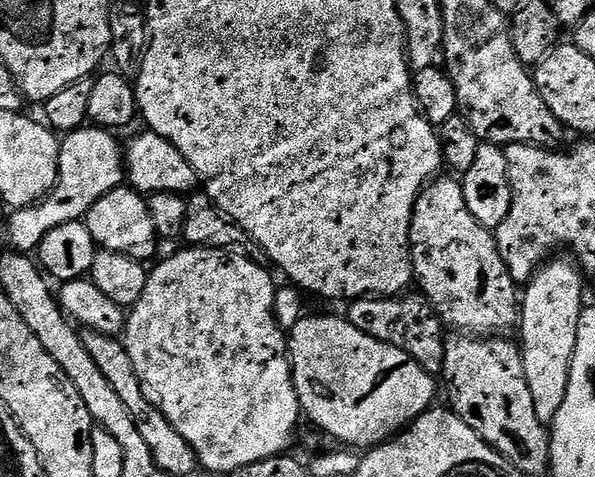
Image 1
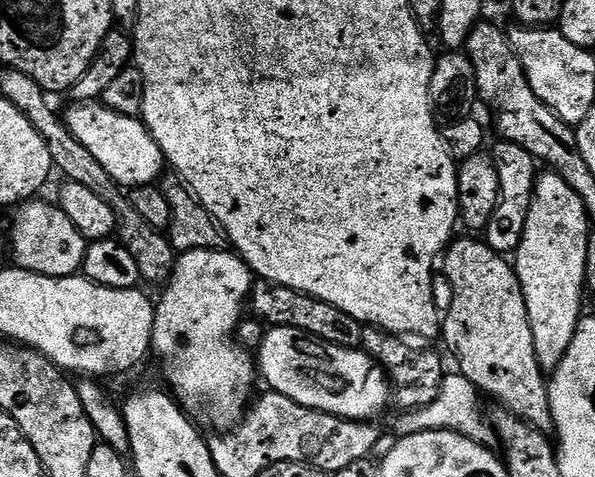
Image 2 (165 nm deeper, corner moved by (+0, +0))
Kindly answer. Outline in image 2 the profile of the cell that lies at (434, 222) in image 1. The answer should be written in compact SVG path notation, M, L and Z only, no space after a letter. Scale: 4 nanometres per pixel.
M453 239L442 256L442 272L452 287L452 301L448 312L442 316L442 341L456 359L459 375L464 376L485 397L493 396L512 415L524 420L532 428L545 434L553 431L552 411L548 401L546 374L538 366L538 354L534 354L534 334L530 334L530 318L526 314L526 302L522 286L516 277L515 267L508 264L503 255L495 252L483 239Z

